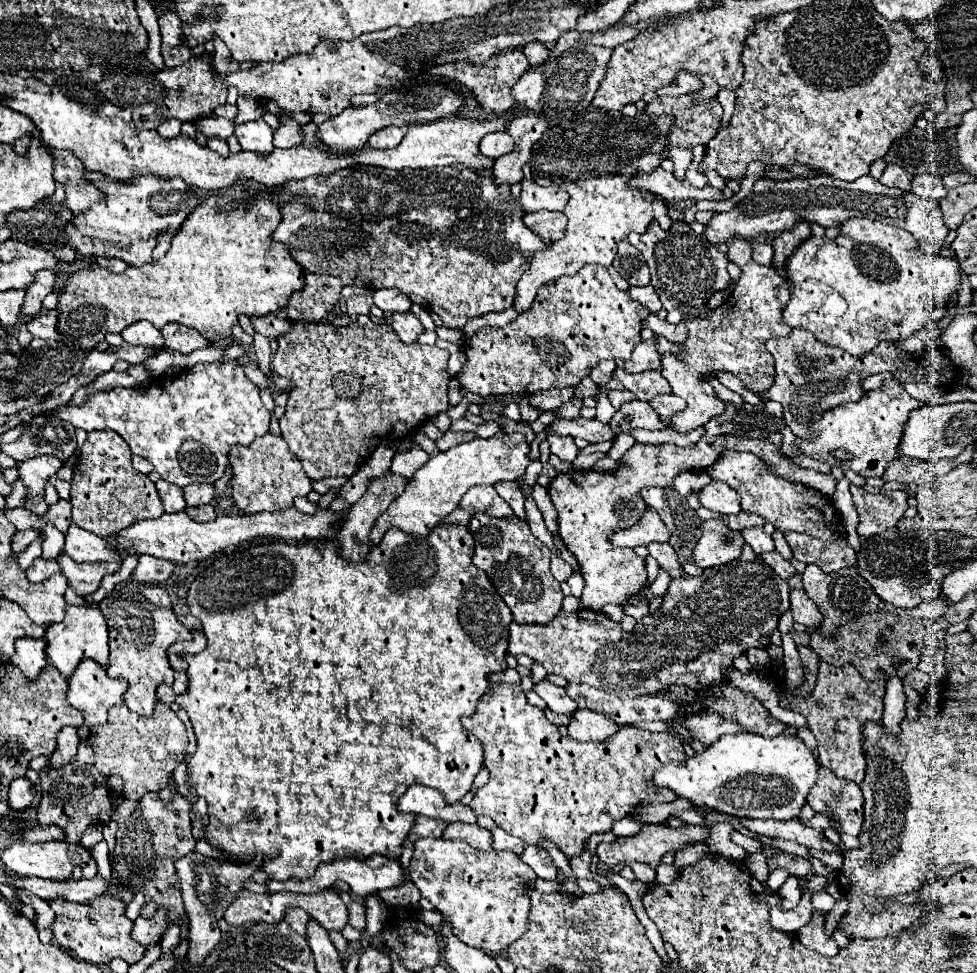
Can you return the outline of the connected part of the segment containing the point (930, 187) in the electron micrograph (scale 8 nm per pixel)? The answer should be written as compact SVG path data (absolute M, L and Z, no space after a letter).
M921 174L911 180L911 192L927 200L941 200L947 194L947 188L943 186L939 176Z

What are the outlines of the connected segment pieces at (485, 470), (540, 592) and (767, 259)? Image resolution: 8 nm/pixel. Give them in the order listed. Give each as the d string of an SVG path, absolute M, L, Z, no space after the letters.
M497 432L493 438L473 438L471 442L463 442L447 452L439 452L429 456L429 460L413 474L407 482L403 494L399 494L391 506L377 518L369 542L377 546L383 534L391 528L399 528L401 532L413 536L427 536L431 528L435 528L447 514L451 514L461 496L475 484L495 484L501 480L517 480L523 476L523 470L531 462L529 444L525 442L523 434L505 434Z
M477 512L469 522L469 532L475 540L473 564L487 574L497 594L513 612L513 620L519 624L551 622L561 610L563 592L549 572L551 552L531 534L527 520L519 520L517 516L495 518Z
M755 242L755 244L753 244L753 260L755 260L757 264L771 266L771 264L773 264L773 248L771 248L771 244Z

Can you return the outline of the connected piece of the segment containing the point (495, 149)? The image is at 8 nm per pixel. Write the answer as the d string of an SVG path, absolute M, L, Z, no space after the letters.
M491 132L483 136L483 140L479 142L479 150L489 158L499 158L513 150L513 142L511 136L507 136L507 132Z

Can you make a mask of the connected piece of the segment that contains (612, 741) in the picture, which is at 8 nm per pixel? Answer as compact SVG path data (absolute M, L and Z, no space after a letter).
M491 686L491 694L483 696L477 704L475 716L463 716L461 722L481 740L485 748L485 766L491 772L489 782L475 792L469 804L471 810L477 816L493 818L497 826L519 836L527 844L541 846L541 838L547 836L571 858L583 852L583 844L591 834L609 832L613 822L629 816L633 808L641 804L671 802L677 798L667 788L659 788L659 792L655 792L647 786L647 782L651 782L651 772L665 766L669 760L683 762L687 758L683 744L671 734L655 734L633 726L621 726L619 732L603 744L563 738L557 726L547 720L543 710L531 706L517 686Z

